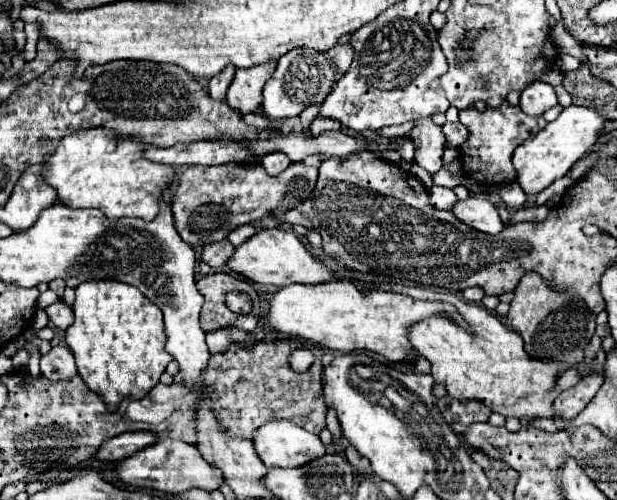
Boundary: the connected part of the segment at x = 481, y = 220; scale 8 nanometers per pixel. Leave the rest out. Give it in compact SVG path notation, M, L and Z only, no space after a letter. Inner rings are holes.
M469 195L467 199L457 199L455 205L451 207L451 213L461 223L481 233L497 235L503 229L503 223L499 219L495 205L485 195Z

